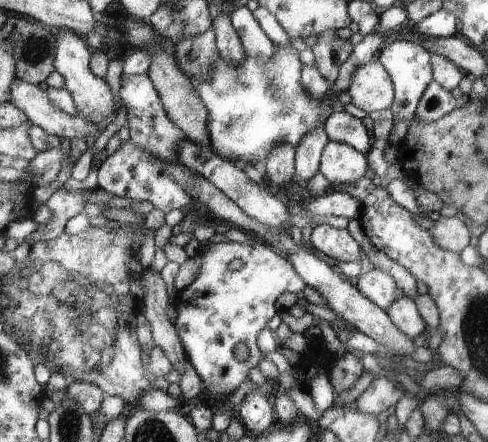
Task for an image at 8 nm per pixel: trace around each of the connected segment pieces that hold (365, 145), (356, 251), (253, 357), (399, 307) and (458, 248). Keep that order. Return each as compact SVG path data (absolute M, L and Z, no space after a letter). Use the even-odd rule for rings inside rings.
M345 111L332 113L323 126L330 141L338 141L354 147L358 152L366 154L372 147L373 142L364 128L362 119L353 117Z
M314 223L308 245L338 261L361 261L362 258L361 245L352 234L327 224Z
M255 239L253 245L217 243L200 254L203 260L201 271L177 294L174 324L187 356L205 384L206 401L216 407L222 402L226 403L226 397L250 379L248 372L261 363L262 352L256 346L256 338L270 318L279 314L274 304L278 296L286 290L298 294L307 286L290 260L276 256L262 240ZM232 262L240 262L242 266L230 270ZM240 343L249 350L245 361L239 361L235 355L235 346Z
M404 294L398 300L395 300L386 312L396 328L412 340L418 338L424 330L428 330L428 326L416 309L414 300L404 296Z
M440 217L438 221L433 222L431 231L434 240L443 249L449 249L452 252L462 252L468 245L472 236L470 233L469 222L459 220L457 217Z

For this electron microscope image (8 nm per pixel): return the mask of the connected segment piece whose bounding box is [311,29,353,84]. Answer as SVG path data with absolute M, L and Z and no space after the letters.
M332 29L321 32L318 43L311 48L315 56L315 67L321 75L333 84L340 74L340 66L353 52L349 40L340 40Z

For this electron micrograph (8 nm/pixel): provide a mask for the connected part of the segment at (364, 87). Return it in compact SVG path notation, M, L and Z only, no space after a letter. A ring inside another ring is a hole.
M378 58L359 66L352 75L347 90L352 104L369 115L374 111L390 109L396 98L392 77Z

